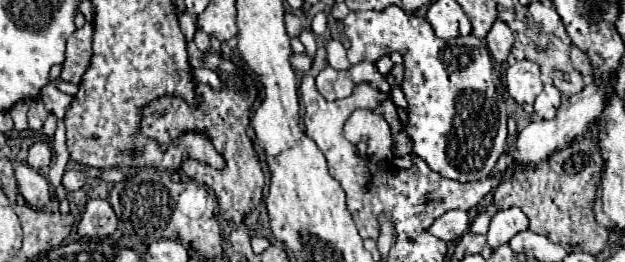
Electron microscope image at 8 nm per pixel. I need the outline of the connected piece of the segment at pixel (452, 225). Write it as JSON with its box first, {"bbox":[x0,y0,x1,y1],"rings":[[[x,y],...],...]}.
{"bbox":[429,210,469,242],"rings":[[[449,210],[443,216],[439,216],[431,226],[429,234],[437,236],[443,242],[457,240],[465,230],[469,228],[469,212],[463,210]]]}

